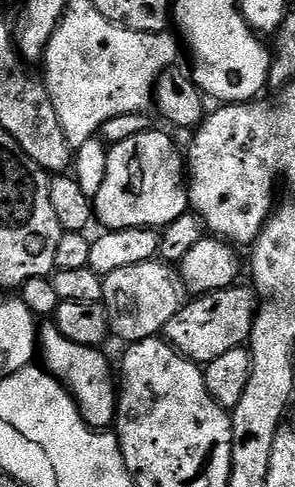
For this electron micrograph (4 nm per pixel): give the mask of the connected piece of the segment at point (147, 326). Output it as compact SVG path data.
M151 261L132 265L128 269L116 269L116 273L104 276L102 284L102 302L110 313L113 338L123 339L126 345L161 336L168 321L172 321L172 317L176 317L184 305L182 276L165 261Z

